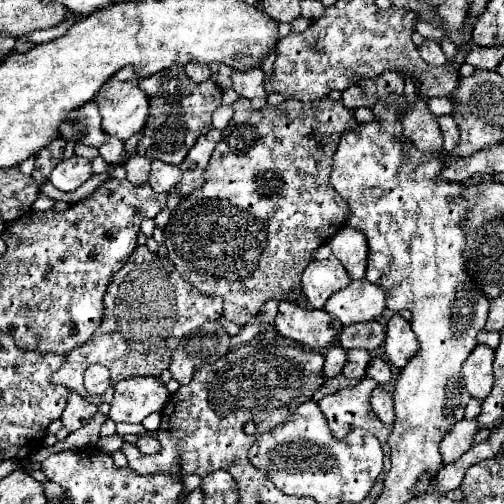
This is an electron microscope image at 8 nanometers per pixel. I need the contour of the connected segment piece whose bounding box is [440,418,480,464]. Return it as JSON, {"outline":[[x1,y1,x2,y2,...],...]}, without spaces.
{"outline":[[466,418,460,420,460,422,452,428,452,432,442,440,440,452,442,452,444,464,460,458,460,454,464,454,464,452,472,446,474,436,476,436,478,430,480,430,480,424,478,424,476,418,474,418,474,420,466,420]]}

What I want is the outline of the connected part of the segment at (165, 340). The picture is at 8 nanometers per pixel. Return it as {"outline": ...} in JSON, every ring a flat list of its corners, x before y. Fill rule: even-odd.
{"outline":[[136,246,124,268,114,276,114,282,108,286,108,292,104,296,104,320,100,328,94,332,94,336,82,344,80,348,66,354,62,366,52,374,52,384,62,384,70,390,80,392,80,396,86,396,92,400,92,404,110,402,114,396,114,386,128,378,128,376,160,376,162,370,168,368,168,360,172,354,172,348,180,342,182,336,186,336,190,330,202,326,208,320,218,320,222,316,222,300,220,296,206,296,198,292,190,282,182,280,182,276,176,272,176,268,170,264,170,260,160,252,148,252,146,246],[90,364,102,364,110,370,110,388,100,396,90,396,82,384,84,370]]}

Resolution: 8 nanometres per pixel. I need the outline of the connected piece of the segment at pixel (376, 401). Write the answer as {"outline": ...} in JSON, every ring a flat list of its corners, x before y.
{"outline":[[378,386,372,392,372,408,374,408,374,414,384,424,392,424,394,422,394,402,392,402,392,396,382,386]]}

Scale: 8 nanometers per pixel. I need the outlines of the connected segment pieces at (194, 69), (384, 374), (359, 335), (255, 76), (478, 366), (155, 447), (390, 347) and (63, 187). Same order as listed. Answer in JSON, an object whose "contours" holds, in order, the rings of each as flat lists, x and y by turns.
{"contours":[[[186,64,184,70,186,70,186,74,188,74,192,80,196,80,196,82,204,82,204,80,208,80,208,78,212,76,210,68,204,66,204,64]],[[376,356,374,360,370,360,370,364,368,364,368,368,366,368,366,376,378,380,378,384,386,384,386,382,390,380,390,376,392,376,390,364]],[[378,322,344,326,340,332,340,346,346,350,364,348,364,350,372,352,382,344,382,340,384,340,384,328]],[[250,68,246,72,234,72,232,74,232,88,238,96,248,98,252,102,254,110,260,110,266,106,266,92,264,92,264,72,262,68]],[[478,344,466,358,462,366,462,376,472,396,486,396,492,390,494,384,492,362,494,362,494,350,486,344]],[[138,436,138,450,142,452,142,454,156,454,156,452,160,452,160,442,156,440,156,438,152,438,152,436]],[[392,316,386,326,386,342,384,352,388,362,402,370,416,354,418,354,418,340,410,328,410,324,402,316]],[[72,156,68,160,62,160,50,176,50,182,60,192,74,192,78,186,82,186,92,176,92,162,82,156]]]}

